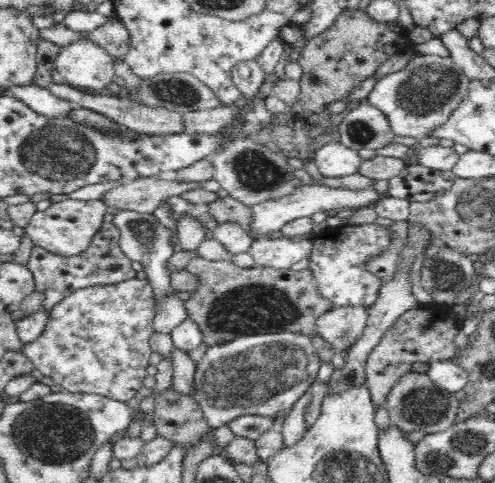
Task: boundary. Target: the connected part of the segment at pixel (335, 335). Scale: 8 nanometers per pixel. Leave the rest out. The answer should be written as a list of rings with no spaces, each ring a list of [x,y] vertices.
[[[335,306],[318,318],[318,335],[341,353],[358,340],[368,318],[369,310],[364,306]]]

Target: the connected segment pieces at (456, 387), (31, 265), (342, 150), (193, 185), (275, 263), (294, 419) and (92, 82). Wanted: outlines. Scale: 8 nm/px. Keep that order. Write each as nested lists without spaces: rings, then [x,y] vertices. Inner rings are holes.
[[[436,360],[428,363],[430,380],[451,393],[457,393],[467,385],[469,374],[454,360]]]
[[[111,221],[104,223],[102,230],[92,240],[92,246],[80,256],[63,258],[35,246],[25,268],[32,272],[36,290],[44,295],[43,310],[50,314],[52,308],[56,308],[61,300],[81,288],[113,285],[133,279],[136,276],[136,271],[132,269],[131,261],[119,248],[120,238],[120,230]]]
[[[334,141],[330,144],[326,143],[321,146],[315,154],[315,164],[317,165],[320,173],[325,178],[342,178],[344,176],[352,176],[360,172],[360,165],[364,162],[360,158],[357,150],[344,146],[341,141]]]
[[[160,176],[138,178],[127,185],[118,185],[108,191],[103,202],[140,214],[153,214],[168,198],[181,196],[190,190],[202,190],[202,182],[182,182],[178,178],[164,180]]]
[[[314,237],[295,241],[286,238],[253,240],[249,254],[257,265],[290,269],[301,260],[310,258],[314,244]]]
[[[316,378],[312,384],[310,384],[310,388],[294,402],[290,408],[290,412],[285,416],[283,420],[283,437],[286,447],[295,445],[307,431],[304,414],[306,414],[306,408],[310,405],[310,402],[312,402],[314,386],[320,382],[322,381]]]
[[[81,41],[63,47],[55,62],[55,68],[65,78],[68,85],[94,93],[109,93],[108,86],[113,83],[115,74],[114,58],[101,46],[92,41]]]

